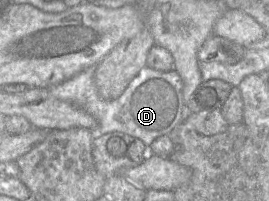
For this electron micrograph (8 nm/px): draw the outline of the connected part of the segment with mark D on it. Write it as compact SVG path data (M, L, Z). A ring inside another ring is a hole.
M147 66L131 80L115 100L105 101L98 95L94 82L95 67L89 67L71 79L48 88L53 97L68 102L96 120L94 134L121 132L141 140L146 147L158 137L168 135L183 122L189 112L182 98L183 81L174 70L157 71Z

